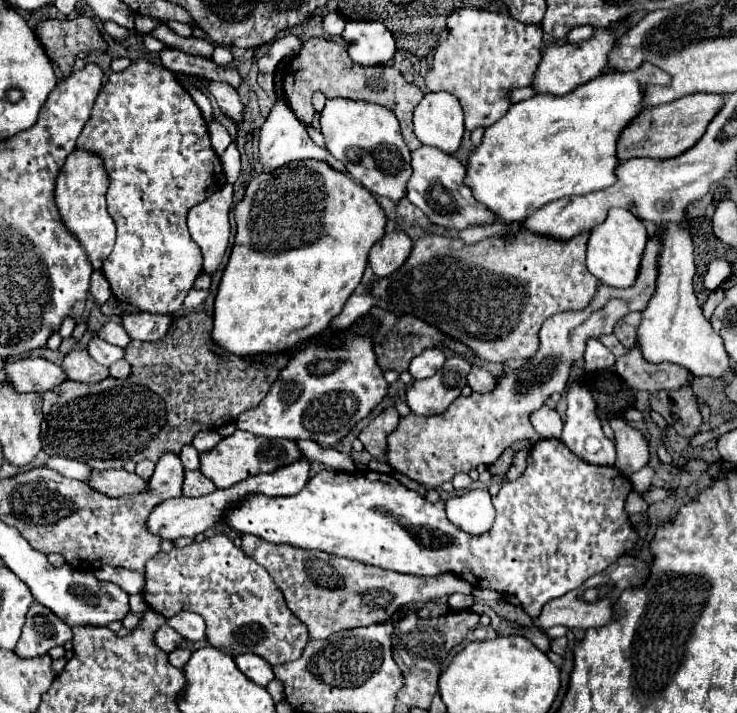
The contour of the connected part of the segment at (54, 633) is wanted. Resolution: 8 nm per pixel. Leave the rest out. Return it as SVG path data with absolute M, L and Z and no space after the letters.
M34 602L28 610L26 624L14 652L18 654L18 658L38 658L46 656L48 650L54 646L64 646L66 642L72 642L72 638L72 628L68 628L42 604Z

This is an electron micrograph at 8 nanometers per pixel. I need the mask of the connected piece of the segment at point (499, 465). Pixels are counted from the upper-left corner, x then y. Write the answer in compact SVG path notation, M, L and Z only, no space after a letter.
M510 448L510 450L506 450L504 452L504 456L502 456L502 460L498 460L496 464L492 464L490 468L488 468L488 472L492 474L492 476L496 476L496 474L500 474L500 476L504 476L506 472L508 472L508 468L510 468L510 462L512 462L512 458L514 458L514 448Z

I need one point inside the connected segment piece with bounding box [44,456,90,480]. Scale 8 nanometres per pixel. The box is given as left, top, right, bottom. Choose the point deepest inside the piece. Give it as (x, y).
(69, 468)

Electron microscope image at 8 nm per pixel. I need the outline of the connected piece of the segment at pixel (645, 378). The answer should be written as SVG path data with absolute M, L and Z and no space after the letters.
M630 348L624 356L616 358L614 364L618 376L634 390L656 392L656 390L674 390L692 382L692 376L686 368L676 364L648 364L644 362L638 348Z

